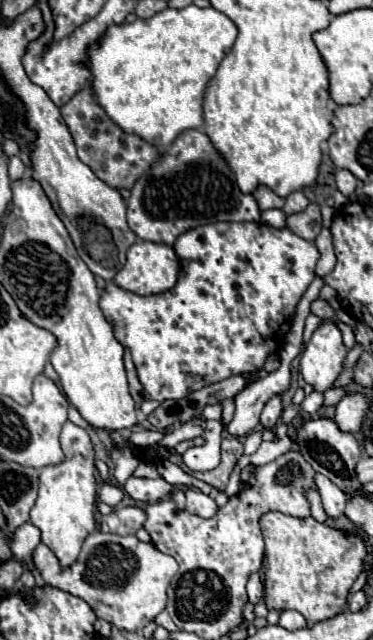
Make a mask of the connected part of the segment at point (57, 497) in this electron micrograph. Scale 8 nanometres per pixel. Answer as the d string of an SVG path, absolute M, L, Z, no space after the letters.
M70 420L64 424L60 432L60 446L66 458L60 464L50 464L40 470L40 490L38 490L38 500L30 510L30 522L42 532L42 542L58 556L60 564L70 566L76 562L84 538L96 530L96 478L94 478L96 466L94 466L94 450L90 436L86 434L84 428L72 424Z

